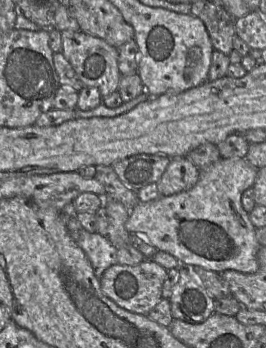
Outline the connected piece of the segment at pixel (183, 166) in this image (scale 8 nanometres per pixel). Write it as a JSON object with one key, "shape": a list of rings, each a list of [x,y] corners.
{"shape":[[[186,157],[171,159],[157,182],[160,194],[170,196],[191,189],[198,182],[200,172]]]}

